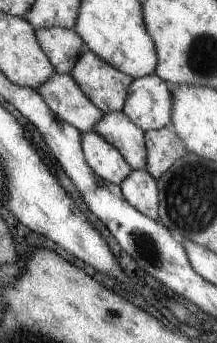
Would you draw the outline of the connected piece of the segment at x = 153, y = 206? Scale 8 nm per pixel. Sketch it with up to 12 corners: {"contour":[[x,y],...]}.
{"contour":[[132,169],[120,184],[142,214],[159,220],[157,179]]}

